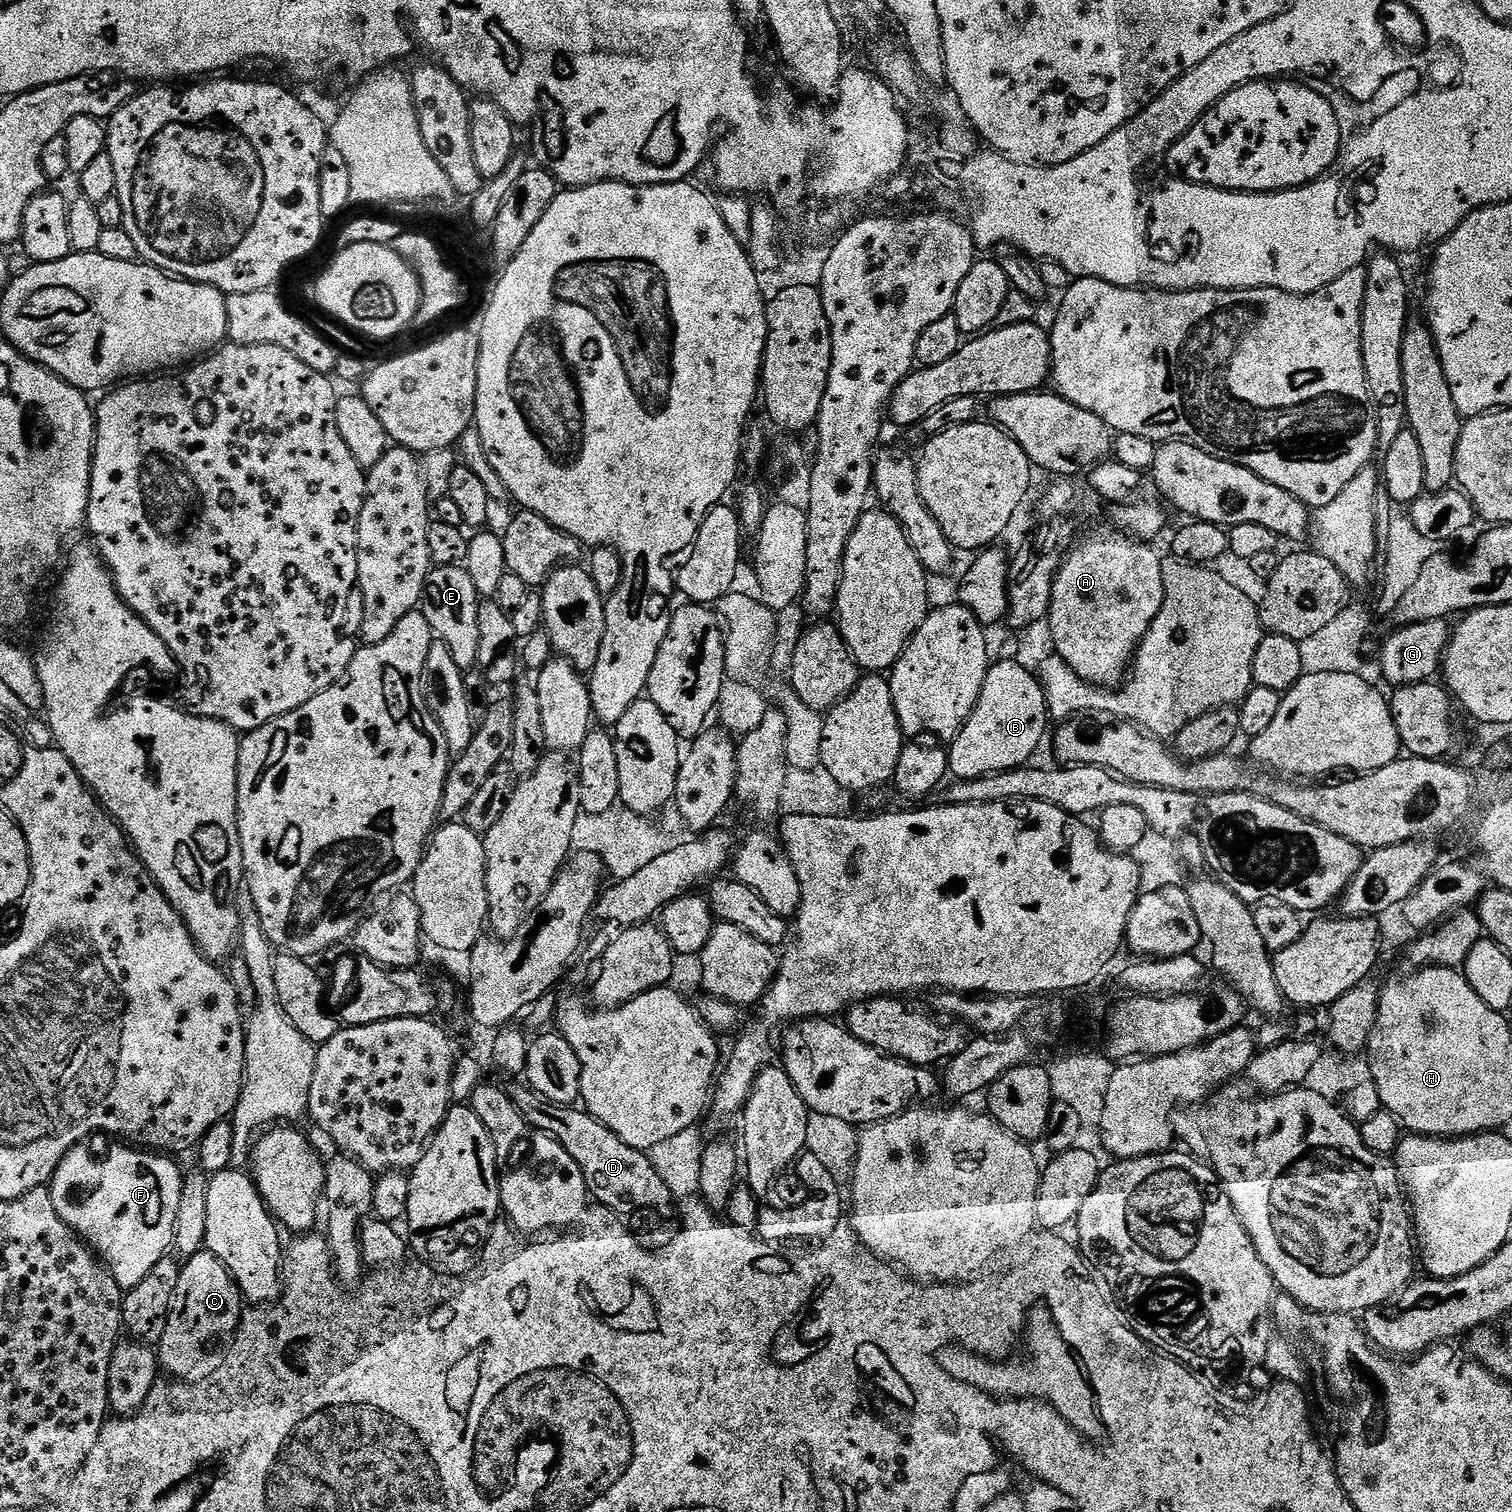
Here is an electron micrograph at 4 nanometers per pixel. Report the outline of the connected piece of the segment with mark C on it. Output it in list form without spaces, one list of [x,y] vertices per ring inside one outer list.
[[[207,1250],[189,1257],[180,1269],[166,1332],[158,1345],[158,1362],[176,1378],[188,1378],[206,1346],[220,1336],[231,1335],[244,1313],[244,1299],[225,1264]]]

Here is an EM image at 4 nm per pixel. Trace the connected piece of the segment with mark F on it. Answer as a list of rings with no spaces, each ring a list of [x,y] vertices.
[[[84,1146],[70,1149],[52,1175],[50,1191],[60,1220],[66,1222],[99,1256],[120,1288],[127,1290],[144,1281],[150,1270],[165,1259],[173,1247],[174,1224],[182,1202],[185,1173],[180,1172],[171,1155],[141,1150],[136,1146],[120,1147],[124,1148],[114,1149],[105,1160],[95,1160]]]

